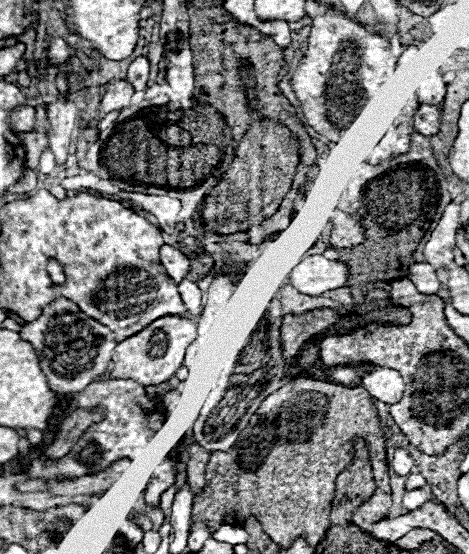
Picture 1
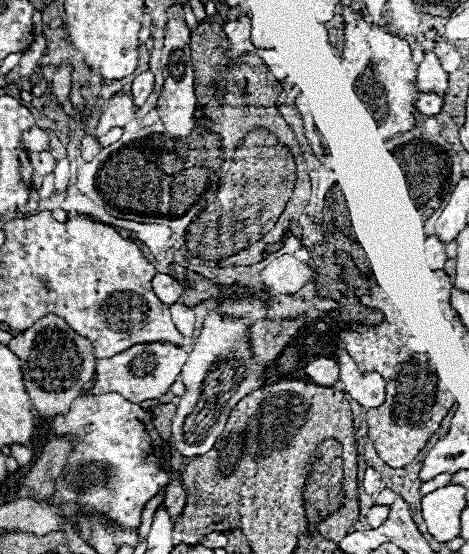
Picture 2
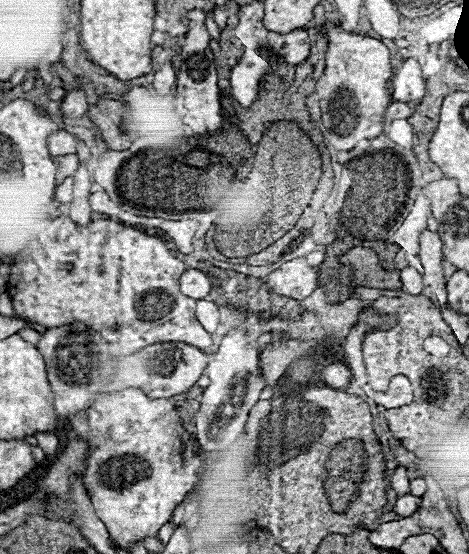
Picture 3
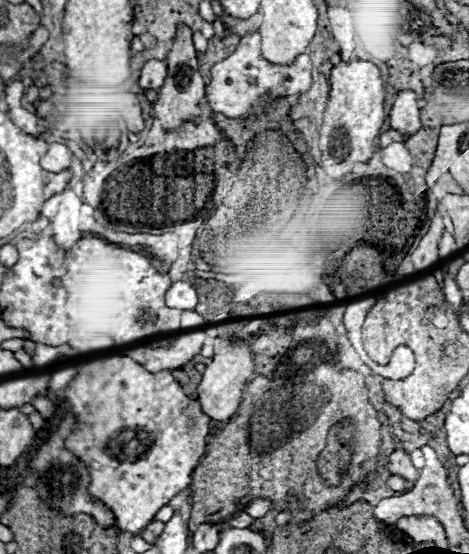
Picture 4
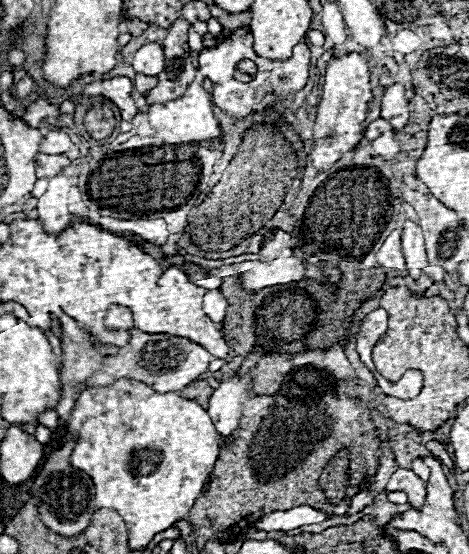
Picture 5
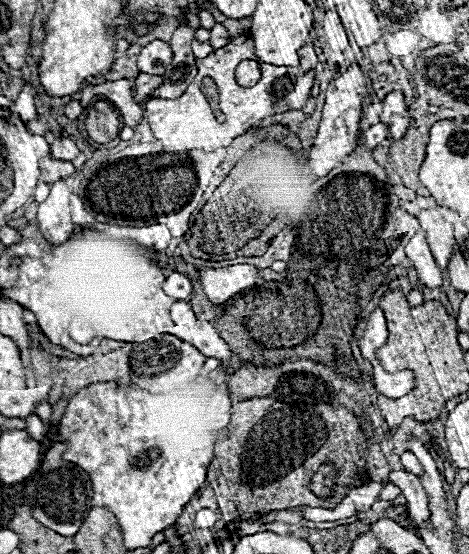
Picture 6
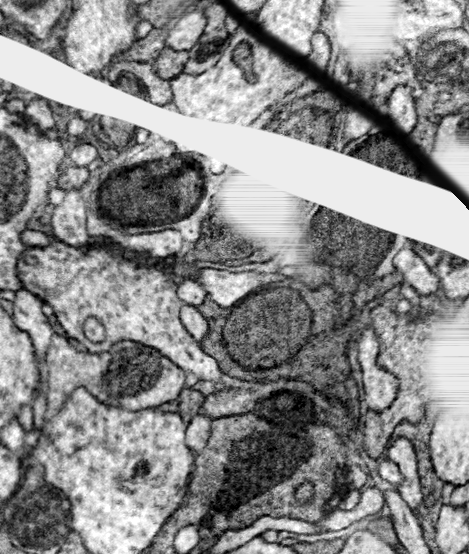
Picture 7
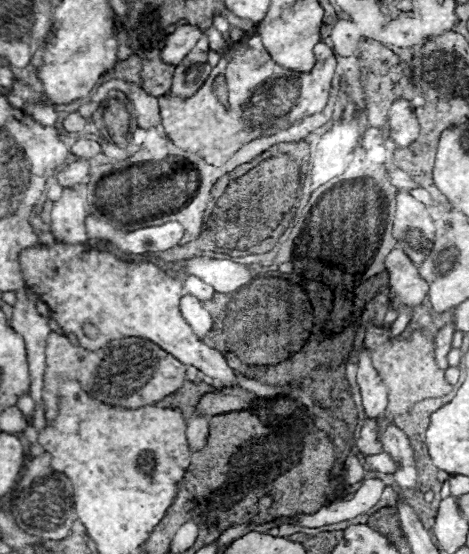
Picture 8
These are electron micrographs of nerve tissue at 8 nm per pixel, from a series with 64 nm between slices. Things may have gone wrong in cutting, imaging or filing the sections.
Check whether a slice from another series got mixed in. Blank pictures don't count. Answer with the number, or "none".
none

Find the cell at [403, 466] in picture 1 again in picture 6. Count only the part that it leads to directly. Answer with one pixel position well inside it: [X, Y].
[410, 486]

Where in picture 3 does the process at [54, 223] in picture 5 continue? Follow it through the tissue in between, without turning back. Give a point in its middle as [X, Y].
[80, 211]

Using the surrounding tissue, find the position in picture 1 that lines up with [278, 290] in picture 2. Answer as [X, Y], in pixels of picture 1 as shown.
[299, 293]

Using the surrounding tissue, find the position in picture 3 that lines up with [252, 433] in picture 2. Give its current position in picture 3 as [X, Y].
[272, 432]

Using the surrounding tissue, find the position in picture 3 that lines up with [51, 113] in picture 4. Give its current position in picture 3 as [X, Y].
[65, 104]

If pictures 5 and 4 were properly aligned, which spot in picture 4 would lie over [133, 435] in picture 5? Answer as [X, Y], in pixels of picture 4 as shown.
[124, 418]

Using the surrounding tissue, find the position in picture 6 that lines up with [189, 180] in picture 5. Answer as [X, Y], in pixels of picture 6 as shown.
[191, 182]

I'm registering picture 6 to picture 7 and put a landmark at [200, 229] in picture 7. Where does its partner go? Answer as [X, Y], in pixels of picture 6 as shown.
[188, 224]

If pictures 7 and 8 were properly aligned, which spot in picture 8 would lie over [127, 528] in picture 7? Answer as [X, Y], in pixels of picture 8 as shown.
[132, 514]

